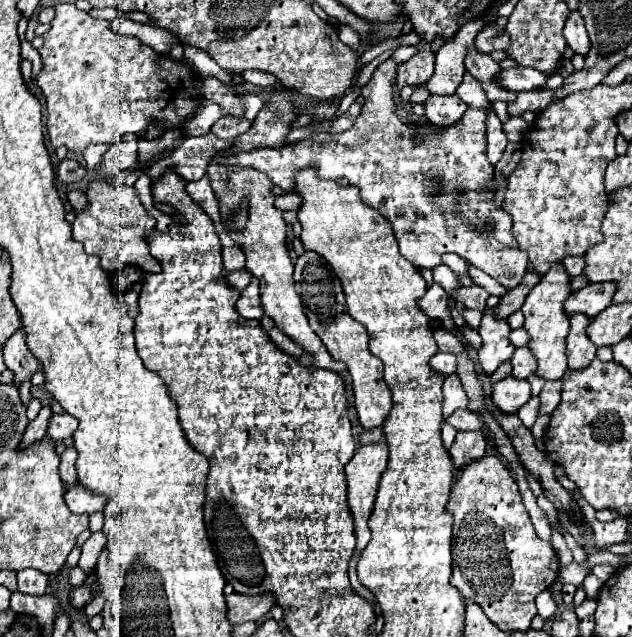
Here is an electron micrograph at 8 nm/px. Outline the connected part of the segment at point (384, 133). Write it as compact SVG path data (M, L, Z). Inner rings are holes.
M388 59L374 71L370 83L362 89L362 95L366 97L366 105L362 107L362 113L358 115L352 129L340 135L330 135L330 133L312 135L312 137L306 137L302 141L296 141L296 143L290 143L278 149L252 149L252 151L236 153L236 155L216 153L212 161L218 161L220 165L240 165L240 167L252 167L256 171L262 171L272 179L274 185L282 187L284 191L294 191L296 171L314 167L314 165L316 165L318 177L322 179L346 177L350 185L356 185L360 189L364 203L378 209L390 221L402 257L406 257L414 267L434 269L436 265L442 263L440 257L444 253L456 253L468 259L472 265L476 265L484 273L488 273L502 287L514 289L516 285L520 285L526 273L528 255L520 251L516 245L516 239L512 235L512 217L504 213L502 207L496 207L492 193L486 191L486 183L490 183L494 177L494 167L488 163L488 157L486 157L486 115L488 113L484 109L468 107L468 111L456 125L450 125L446 129L418 127L418 131L422 133L422 143L420 143L414 131L408 125L404 125L394 113L396 99L394 99L392 81L396 77L396 67L398 63L394 59ZM432 177L434 179L438 177L440 187L458 187L458 191L438 193L436 197L428 195L428 183Z

